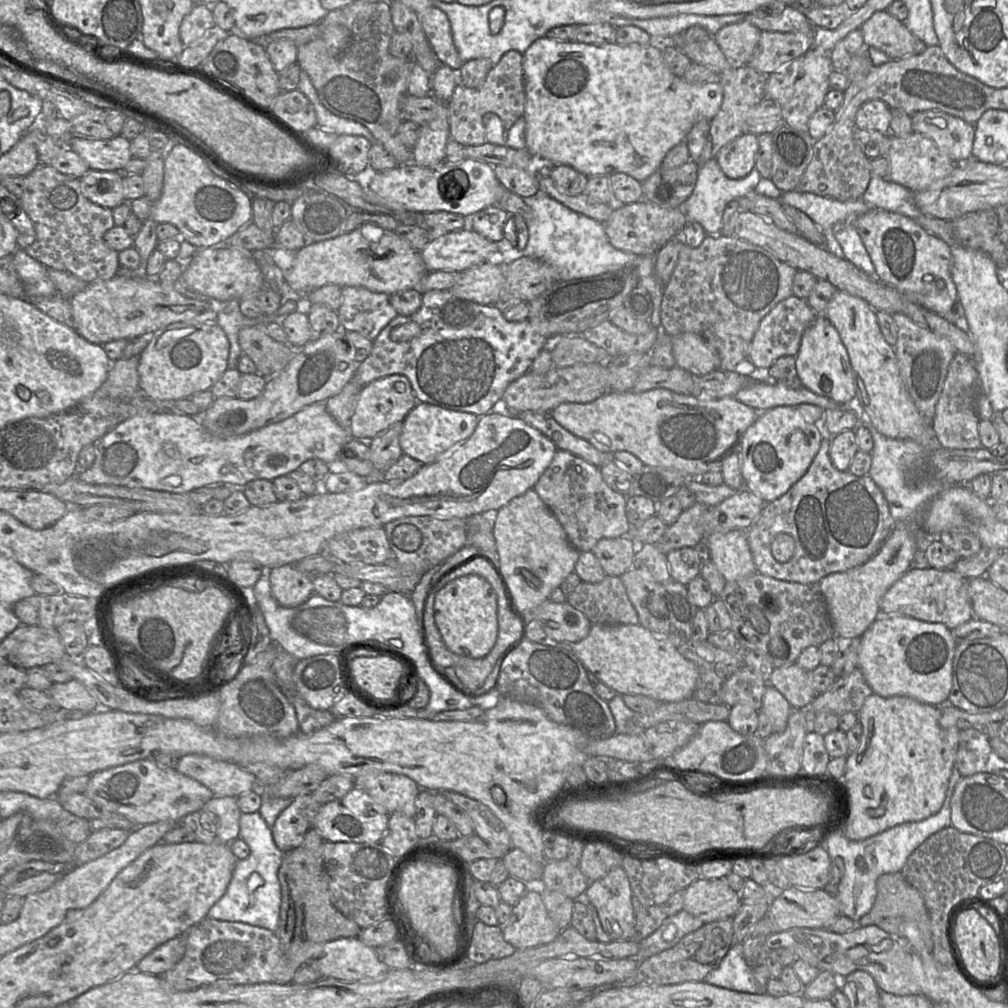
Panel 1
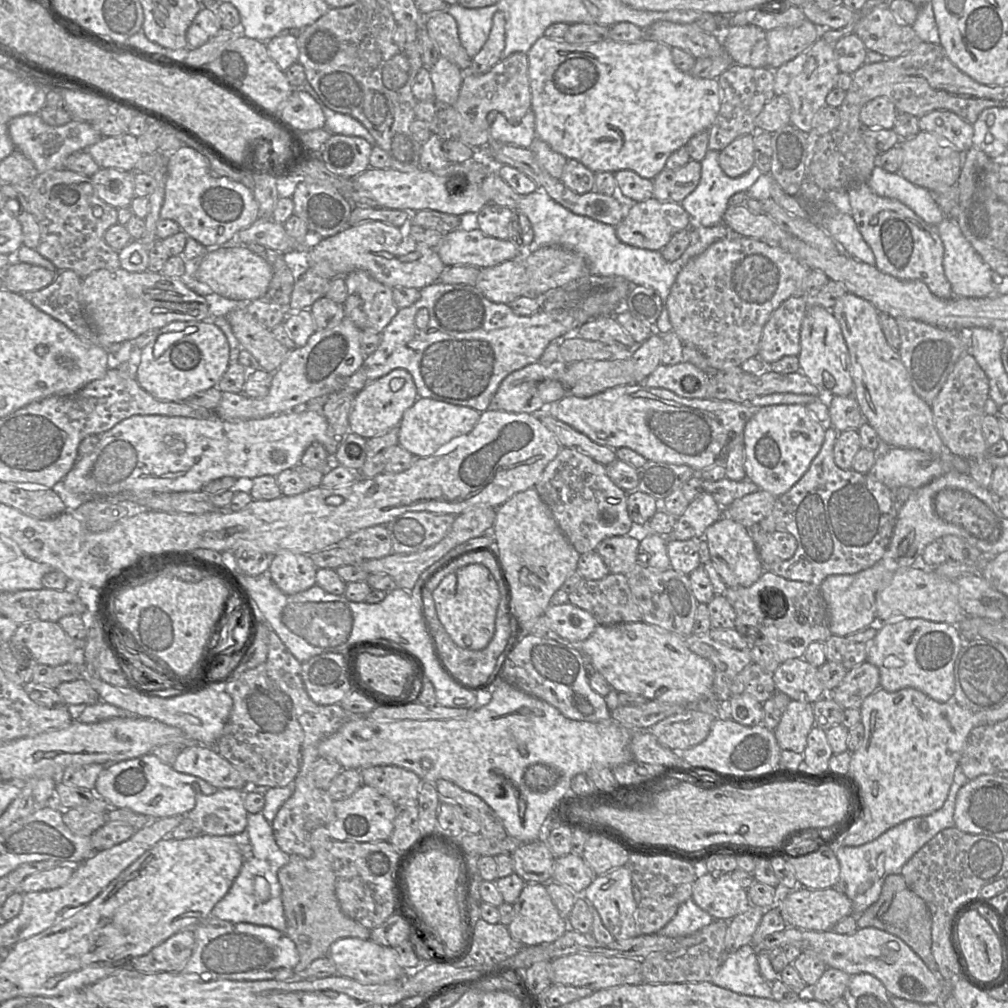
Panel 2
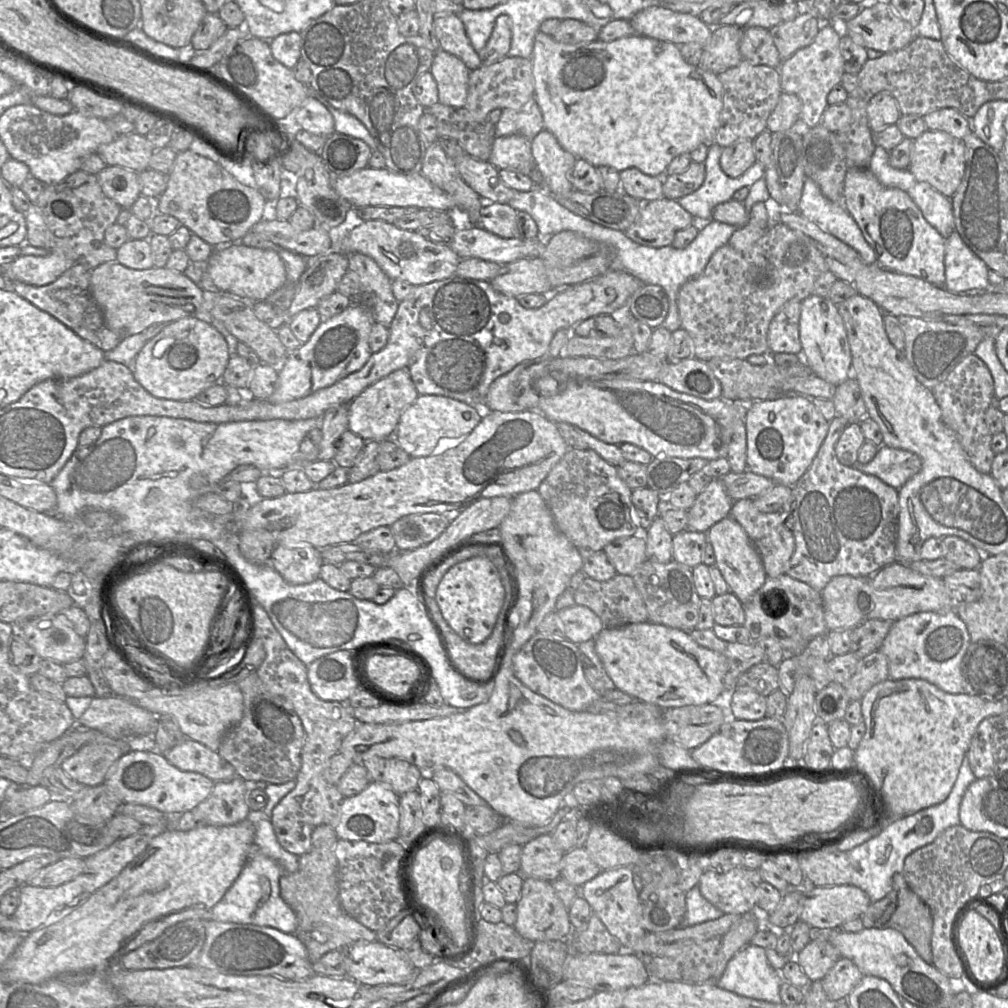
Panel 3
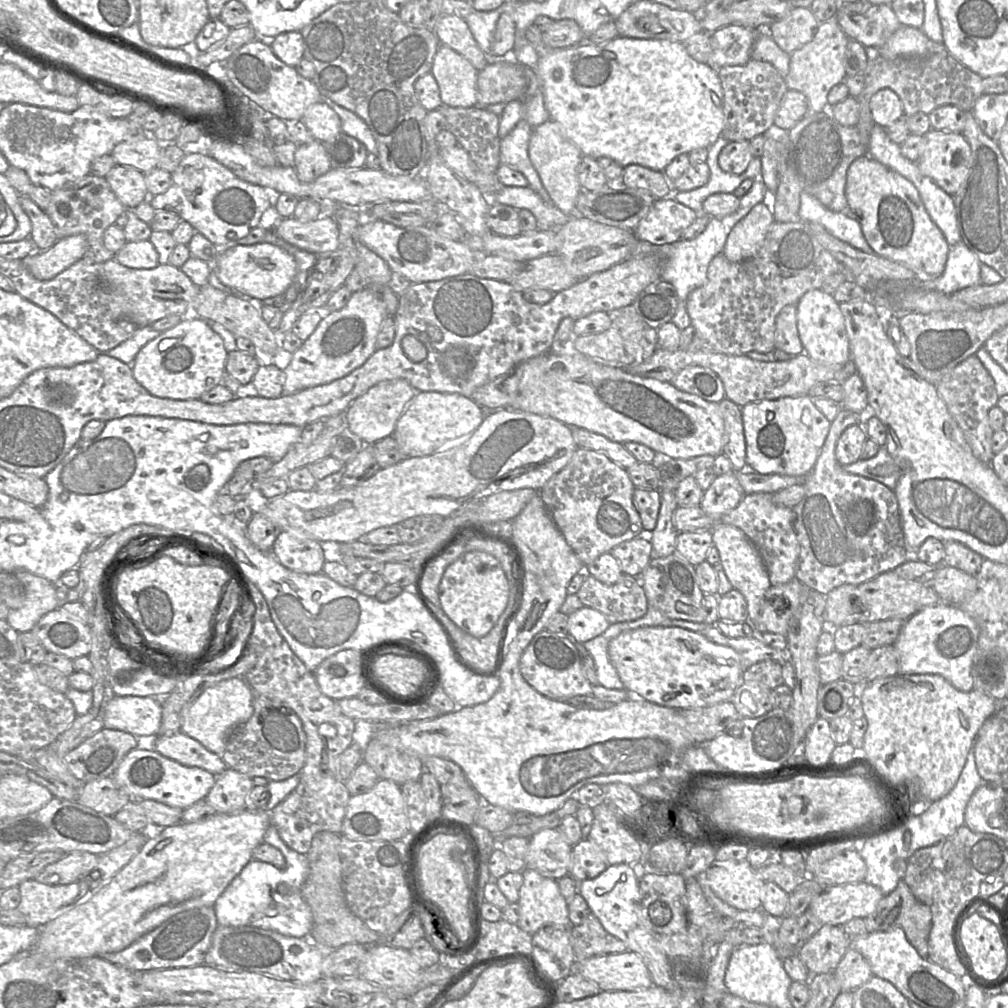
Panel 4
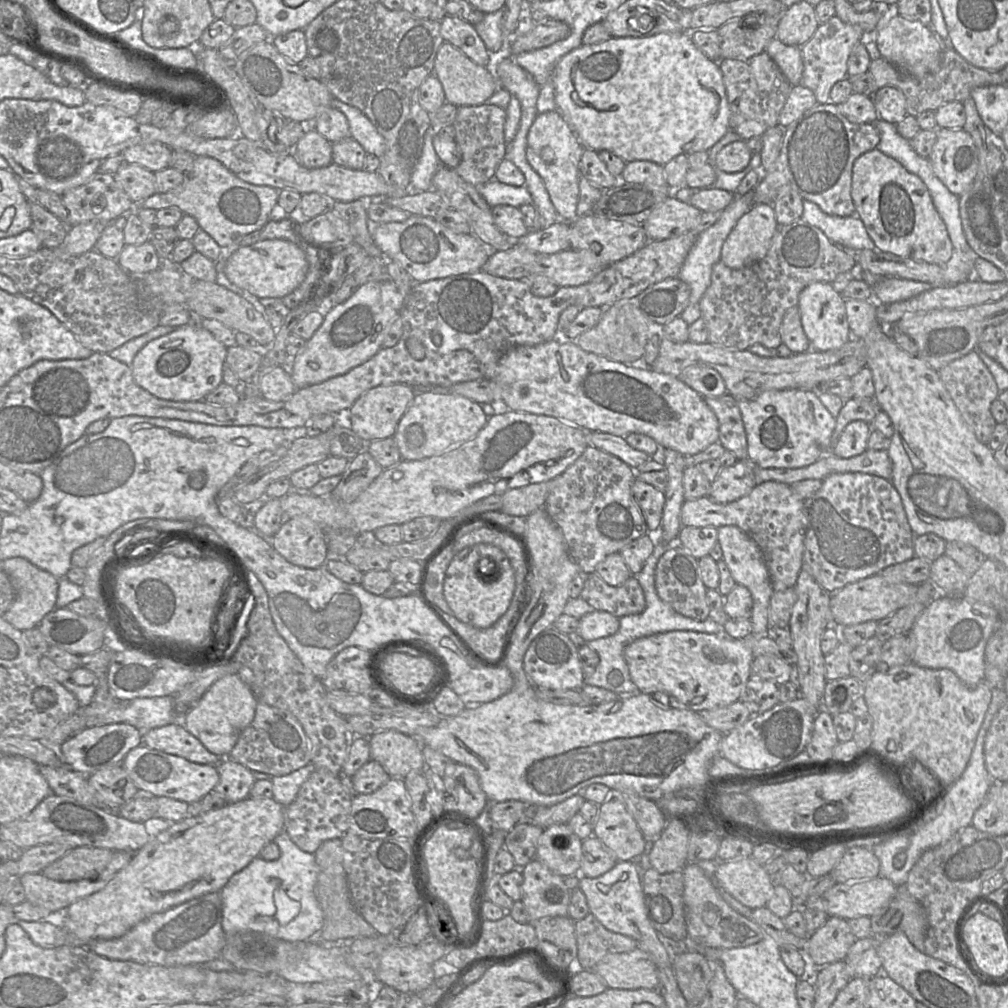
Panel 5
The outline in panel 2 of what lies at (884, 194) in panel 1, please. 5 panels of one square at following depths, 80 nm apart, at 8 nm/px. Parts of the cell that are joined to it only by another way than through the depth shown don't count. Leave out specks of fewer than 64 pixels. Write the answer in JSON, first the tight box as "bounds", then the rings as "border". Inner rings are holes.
{"bounds":[867,166,946,226],"border":[[[875,166],[867,184],[878,196],[903,203],[931,226],[937,226],[946,217],[931,191],[912,184],[897,172],[890,173]]]}

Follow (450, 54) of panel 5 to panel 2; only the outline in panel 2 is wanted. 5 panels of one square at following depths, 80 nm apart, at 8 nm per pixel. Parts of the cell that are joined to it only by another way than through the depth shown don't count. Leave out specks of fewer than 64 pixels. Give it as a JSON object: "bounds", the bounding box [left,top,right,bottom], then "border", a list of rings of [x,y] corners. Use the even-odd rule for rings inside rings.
{"bounds":[430,57,465,106],"border":[[[441,57],[430,69],[435,99],[453,106],[459,96],[465,72],[450,60]]]}

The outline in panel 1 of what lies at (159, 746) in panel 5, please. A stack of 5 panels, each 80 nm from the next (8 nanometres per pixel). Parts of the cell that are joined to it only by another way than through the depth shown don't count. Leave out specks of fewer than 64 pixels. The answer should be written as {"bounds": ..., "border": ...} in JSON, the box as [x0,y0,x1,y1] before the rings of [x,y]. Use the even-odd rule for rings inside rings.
{"bounds":[176,754,257,797],"border":[[[202,754],[180,757],[176,770],[205,785],[215,797],[239,797],[257,783],[256,777],[239,765]]]}

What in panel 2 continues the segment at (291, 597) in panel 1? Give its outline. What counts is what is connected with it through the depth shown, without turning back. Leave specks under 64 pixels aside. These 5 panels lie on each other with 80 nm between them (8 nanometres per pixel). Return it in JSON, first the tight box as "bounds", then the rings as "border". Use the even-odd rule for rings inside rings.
{"bounds":[268,552,317,595],"border":[[[280,552],[273,557],[268,572],[283,593],[293,595],[316,584],[317,570],[310,555]]]}

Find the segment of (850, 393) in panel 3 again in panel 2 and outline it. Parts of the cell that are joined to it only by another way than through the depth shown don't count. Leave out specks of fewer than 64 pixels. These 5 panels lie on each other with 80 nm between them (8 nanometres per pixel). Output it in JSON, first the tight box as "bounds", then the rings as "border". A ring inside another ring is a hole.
{"bounds":[828,396,865,433],"border":[[[834,396],[828,399],[830,425],[839,433],[848,429],[858,429],[865,421],[860,406],[854,396]]]}

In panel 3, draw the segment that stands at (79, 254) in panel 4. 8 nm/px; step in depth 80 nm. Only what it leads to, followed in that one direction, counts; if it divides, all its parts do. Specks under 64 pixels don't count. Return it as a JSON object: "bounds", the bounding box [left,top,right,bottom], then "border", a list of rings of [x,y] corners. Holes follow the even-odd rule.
{"bounds":[3,253,74,286],"border":[[[48,253],[45,256],[34,256],[34,255],[20,255],[16,260],[14,260],[12,263],[8,264],[6,267],[3,268],[3,275],[6,277],[6,279],[9,281],[9,286],[11,281],[19,281],[23,282],[29,285],[34,285],[34,286],[44,286],[48,285],[52,282],[54,282],[59,276],[61,276],[66,270],[71,268],[74,265],[74,262],[66,257],[59,257],[56,254]]]}

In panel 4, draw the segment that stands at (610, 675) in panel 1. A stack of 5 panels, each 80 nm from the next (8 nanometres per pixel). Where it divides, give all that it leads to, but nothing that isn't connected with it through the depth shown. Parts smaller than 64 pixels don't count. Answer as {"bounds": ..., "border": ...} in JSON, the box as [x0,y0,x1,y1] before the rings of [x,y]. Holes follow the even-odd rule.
{"bounds":[608,626,744,709],"border":[[[646,626],[623,631],[610,641],[608,655],[629,697],[640,697],[673,709],[701,708],[730,701],[738,686],[743,683],[744,670],[740,656],[734,649],[716,644],[704,635],[684,628]]]}

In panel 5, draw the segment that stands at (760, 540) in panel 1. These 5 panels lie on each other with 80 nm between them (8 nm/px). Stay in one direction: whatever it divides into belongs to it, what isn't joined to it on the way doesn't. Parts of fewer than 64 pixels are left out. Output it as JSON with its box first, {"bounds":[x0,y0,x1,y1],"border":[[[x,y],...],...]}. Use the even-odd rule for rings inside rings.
{"bounds":[802,397,914,594],"border":[[[852,397],[849,400],[844,401],[844,406],[836,418],[836,427],[831,437],[829,452],[833,451],[833,448],[836,445],[840,435],[850,422],[861,420],[871,424],[880,410],[881,409],[874,397]],[[862,472],[833,473],[822,480],[821,488],[804,500],[804,553],[802,568],[830,594],[882,569],[905,562],[914,555],[913,532],[899,493],[890,480]]]}

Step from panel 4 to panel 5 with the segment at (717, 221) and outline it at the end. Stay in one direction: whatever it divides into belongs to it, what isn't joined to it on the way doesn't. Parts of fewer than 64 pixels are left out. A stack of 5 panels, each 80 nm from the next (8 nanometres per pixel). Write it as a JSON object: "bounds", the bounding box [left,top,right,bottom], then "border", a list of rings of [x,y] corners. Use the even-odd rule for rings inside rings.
{"bounds":[677,190,754,325],"border":[[[754,190],[744,195],[735,195],[731,204],[722,211],[712,226],[701,232],[690,249],[677,277],[687,283],[691,290],[690,301],[680,317],[689,325],[701,317],[700,300],[711,283],[713,266],[720,260],[722,246],[738,220],[754,205]]]}

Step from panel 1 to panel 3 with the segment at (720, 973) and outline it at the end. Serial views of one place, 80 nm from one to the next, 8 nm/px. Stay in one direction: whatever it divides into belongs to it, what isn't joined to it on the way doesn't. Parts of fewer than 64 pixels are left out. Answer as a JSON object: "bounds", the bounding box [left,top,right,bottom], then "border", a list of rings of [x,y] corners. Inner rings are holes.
{"bounds":[716,943,783,1003],"border":[[[750,943],[728,961],[716,985],[741,996],[781,1003],[779,990],[783,981],[780,971],[775,970],[770,965],[766,956],[766,949]]]}

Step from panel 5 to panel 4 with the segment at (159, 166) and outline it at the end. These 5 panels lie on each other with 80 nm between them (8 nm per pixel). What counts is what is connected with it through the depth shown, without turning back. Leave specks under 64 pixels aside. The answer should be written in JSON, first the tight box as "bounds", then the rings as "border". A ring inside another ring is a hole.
{"bounds":[111,132,162,174],"border":[[[144,132],[133,133],[111,152],[116,165],[128,166],[146,174],[157,168],[162,145]]]}

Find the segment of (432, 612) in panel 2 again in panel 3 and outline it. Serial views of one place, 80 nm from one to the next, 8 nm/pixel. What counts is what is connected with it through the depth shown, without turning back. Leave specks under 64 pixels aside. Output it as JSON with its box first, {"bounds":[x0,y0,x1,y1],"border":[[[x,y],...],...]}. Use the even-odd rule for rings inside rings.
{"bounds":[433,604,505,682],"border":[[[503,604],[491,635],[480,644],[462,639],[446,622],[441,611],[434,612],[433,621],[451,665],[469,680],[484,682],[493,673],[496,657],[505,646],[505,606]]]}

